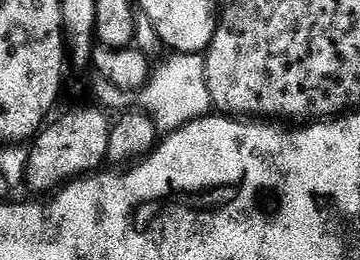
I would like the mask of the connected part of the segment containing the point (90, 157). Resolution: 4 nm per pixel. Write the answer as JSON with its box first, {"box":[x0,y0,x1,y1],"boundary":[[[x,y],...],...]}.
{"box":[27,105,112,190],"boundary":[[[98,105],[75,106],[67,110],[56,122],[48,121],[34,135],[27,154],[27,182],[35,190],[56,187],[74,176],[84,175],[92,168],[99,168],[108,157],[109,136],[112,123]]]}

